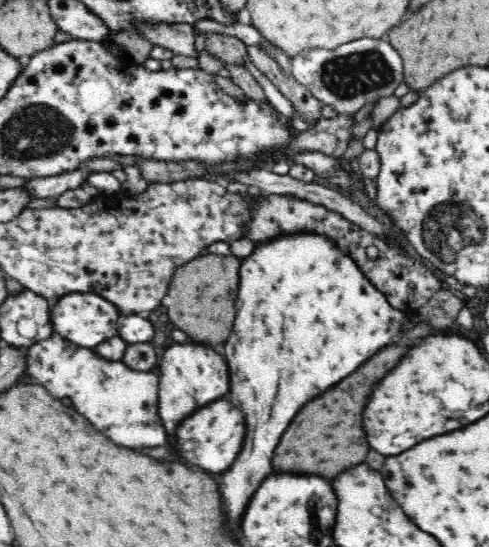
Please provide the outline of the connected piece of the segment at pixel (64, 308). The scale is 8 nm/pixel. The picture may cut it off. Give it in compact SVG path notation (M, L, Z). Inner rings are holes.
M68 293L52 307L52 325L64 339L72 339L82 347L96 347L98 343L118 335L118 309L96 293Z

